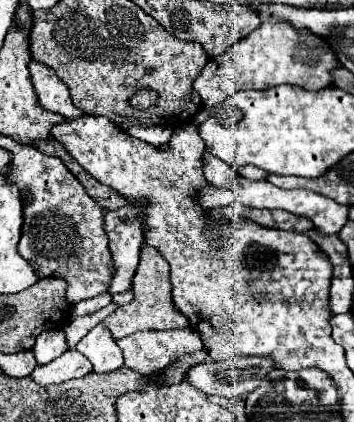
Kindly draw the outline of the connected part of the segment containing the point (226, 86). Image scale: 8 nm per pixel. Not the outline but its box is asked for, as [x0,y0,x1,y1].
[192,20,338,106]

